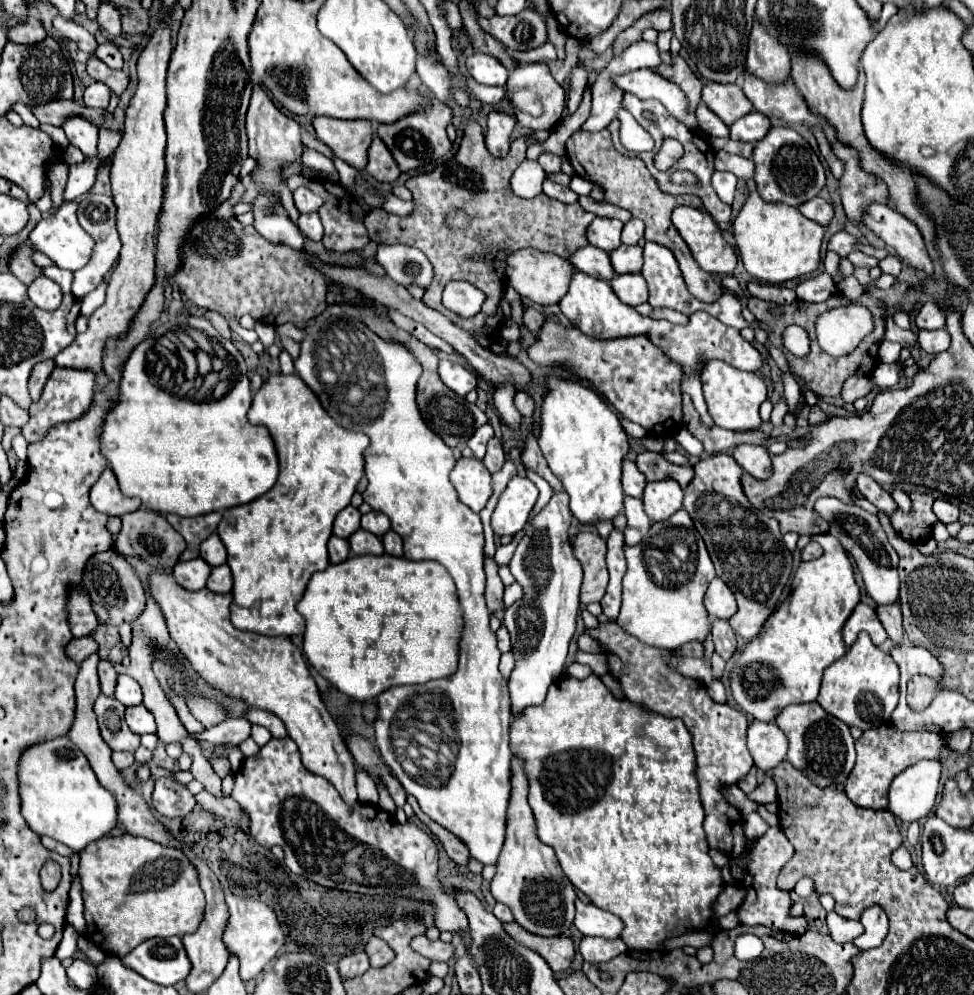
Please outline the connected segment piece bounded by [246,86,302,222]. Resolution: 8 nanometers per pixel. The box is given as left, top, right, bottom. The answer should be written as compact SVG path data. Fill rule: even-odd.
M260 86L254 88L252 92L252 100L250 100L250 108L246 114L246 130L248 130L248 144L250 144L250 156L254 156L258 160L258 166L254 170L254 180L270 192L280 194L284 208L288 210L290 218L296 222L298 220L298 210L294 206L292 200L292 192L286 190L284 182L280 180L280 168L296 162L302 154L302 140L300 140L300 126L296 120L288 118L268 96L268 92Z

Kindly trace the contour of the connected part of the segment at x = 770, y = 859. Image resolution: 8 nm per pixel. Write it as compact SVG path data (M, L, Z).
M770 828L762 838L754 840L750 846L750 862L744 876L744 888L746 888L746 900L736 910L742 924L762 924L770 930L790 932L790 934L804 934L806 932L806 920L804 918L790 918L790 894L786 890L780 890L776 886L776 878L784 864L792 858L794 846L788 842L788 838L782 834L780 828Z

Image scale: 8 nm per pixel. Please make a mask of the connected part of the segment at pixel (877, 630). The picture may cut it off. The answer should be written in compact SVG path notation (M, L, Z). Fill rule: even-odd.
M860 602L860 604L854 608L854 612L850 614L850 618L848 618L846 624L844 624L844 630L842 630L844 644L850 648L850 646L854 644L854 640L856 640L856 636L858 636L862 630L866 630L866 632L870 634L870 638L872 638L872 642L874 642L876 646L882 646L884 640L888 638L888 634L886 634L886 630L884 630L884 626L880 624L878 616L874 616L874 610L872 610L870 606L866 606L864 602Z

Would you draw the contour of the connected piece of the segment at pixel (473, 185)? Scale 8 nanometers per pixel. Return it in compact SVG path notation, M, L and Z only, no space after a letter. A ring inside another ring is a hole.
M470 122L458 154L450 160L452 164L442 164L434 172L414 176L406 182L408 190L414 194L414 214L402 218L384 210L370 210L364 218L368 236L378 244L408 244L428 256L434 266L434 280L432 286L424 292L424 304L442 312L446 318L474 336L484 328L484 318L496 314L496 306L504 292L504 270L508 254L520 248L536 248L542 252L558 254L562 258L570 258L572 252L578 250L578 246L588 244L586 228L594 220L594 214L582 210L580 204L560 204L546 194L540 194L534 200L522 200L514 196L510 188L510 176L526 158L526 138L528 136L514 140L506 158L496 158L486 150L480 124ZM456 210L462 210L470 218L468 228L452 230L444 224L446 216L454 214ZM448 280L466 280L480 288L486 294L482 312L464 319L446 310L442 304L442 290Z

